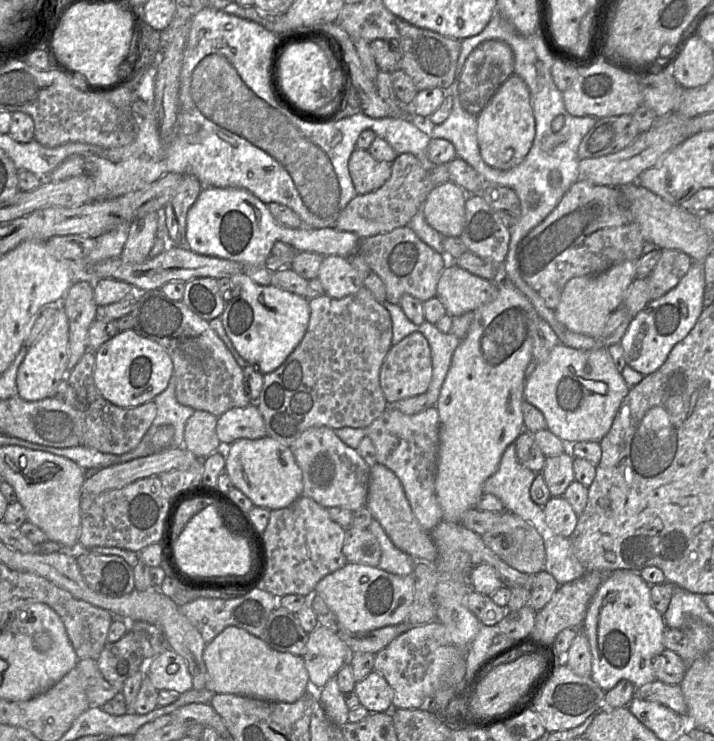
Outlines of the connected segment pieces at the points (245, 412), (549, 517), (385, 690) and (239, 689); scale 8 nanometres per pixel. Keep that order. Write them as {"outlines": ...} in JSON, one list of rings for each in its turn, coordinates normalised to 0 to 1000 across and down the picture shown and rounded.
{"outlines":[[[[359,544],[328,549],[304,564],[303,586],[312,598],[333,592],[363,592],[374,588],[371,571]]],[[[772,671],[761,684],[763,703],[779,721],[798,725],[810,706],[810,696],[789,671]]],[[[520,906],[508,918],[500,920],[496,933],[504,951],[517,962],[546,961],[550,955],[550,933],[539,915],[527,906]]],[[[318,845],[289,868],[284,891],[290,904],[287,928],[301,935],[346,939],[380,947],[415,947],[433,930],[433,912],[424,887],[381,876],[367,861],[331,845]]]]}

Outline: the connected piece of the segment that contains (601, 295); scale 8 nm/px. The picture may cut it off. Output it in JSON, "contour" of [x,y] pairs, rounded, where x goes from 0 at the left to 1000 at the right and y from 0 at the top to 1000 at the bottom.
{"contour":[[[873,352],[838,371],[798,377],[776,418],[779,430],[796,445],[838,456],[859,420],[870,414],[875,398],[891,377],[891,352]]]}

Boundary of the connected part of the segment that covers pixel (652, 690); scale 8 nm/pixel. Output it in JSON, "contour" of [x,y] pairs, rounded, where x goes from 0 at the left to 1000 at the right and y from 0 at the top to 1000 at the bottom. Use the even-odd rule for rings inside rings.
{"contour":[[[917,916],[891,928],[888,941],[929,950],[961,969],[962,951],[951,923],[933,923]]]}

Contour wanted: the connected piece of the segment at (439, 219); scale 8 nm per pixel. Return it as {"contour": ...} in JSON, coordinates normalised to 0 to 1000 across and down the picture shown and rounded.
{"contour":[[[627,244],[609,251],[592,275],[597,300],[620,320],[643,320],[651,304],[655,262]]]}

